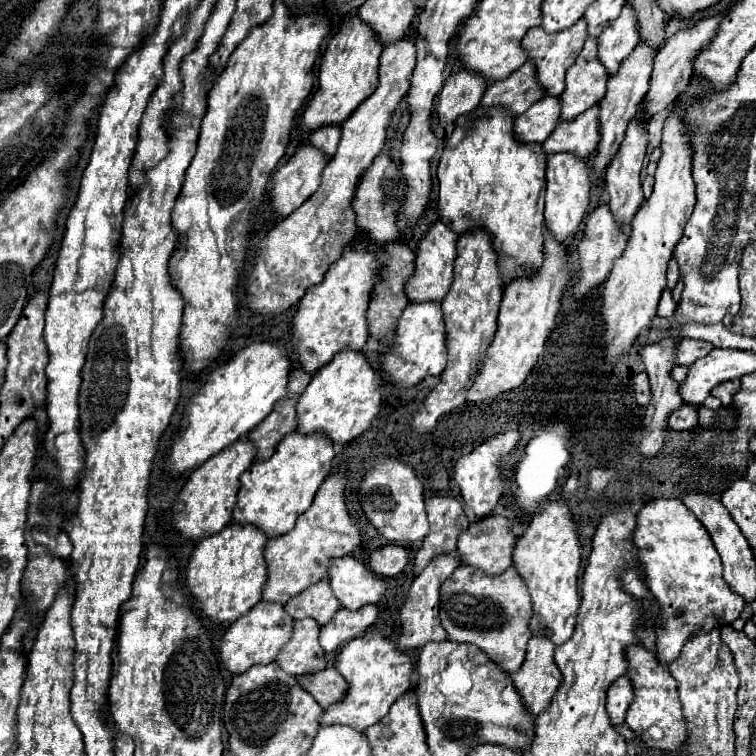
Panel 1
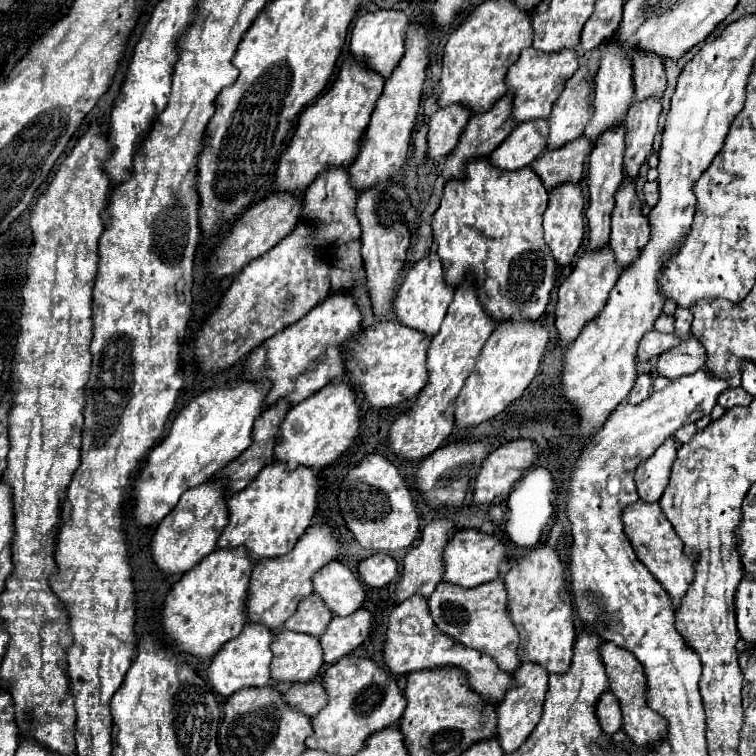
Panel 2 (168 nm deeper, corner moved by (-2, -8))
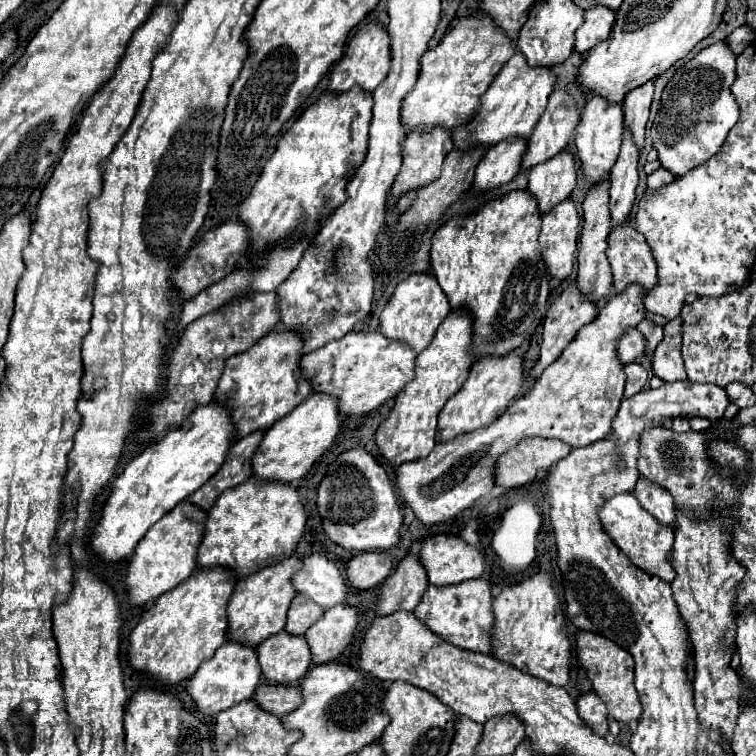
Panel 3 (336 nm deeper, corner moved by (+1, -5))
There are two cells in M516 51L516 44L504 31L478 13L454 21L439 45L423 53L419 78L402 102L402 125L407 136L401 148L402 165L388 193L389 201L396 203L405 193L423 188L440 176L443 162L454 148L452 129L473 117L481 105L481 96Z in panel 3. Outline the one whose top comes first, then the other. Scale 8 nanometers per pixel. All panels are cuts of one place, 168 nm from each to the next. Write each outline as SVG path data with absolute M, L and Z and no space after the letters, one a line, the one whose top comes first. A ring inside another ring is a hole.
M482 13L454 21L439 45L428 48L419 60L419 78L402 102L402 125L407 134L435 128L452 131L471 119L481 105L481 96L516 51L516 44Z
M435 128L427 132L415 130L408 133L401 148L401 168L388 193L389 201L396 203L405 193L409 193L409 191L413 191L414 189L423 188L424 185L435 181L441 174L443 162L447 154L453 148L452 131Z

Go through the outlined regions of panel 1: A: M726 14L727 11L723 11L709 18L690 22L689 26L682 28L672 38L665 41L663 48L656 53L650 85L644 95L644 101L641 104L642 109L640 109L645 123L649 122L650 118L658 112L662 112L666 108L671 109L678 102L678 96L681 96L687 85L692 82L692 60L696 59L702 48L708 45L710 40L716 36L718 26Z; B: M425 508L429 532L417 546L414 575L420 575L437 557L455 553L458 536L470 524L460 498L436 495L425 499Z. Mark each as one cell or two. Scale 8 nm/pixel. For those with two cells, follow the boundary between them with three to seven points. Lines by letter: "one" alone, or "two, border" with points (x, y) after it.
A: one
B: one

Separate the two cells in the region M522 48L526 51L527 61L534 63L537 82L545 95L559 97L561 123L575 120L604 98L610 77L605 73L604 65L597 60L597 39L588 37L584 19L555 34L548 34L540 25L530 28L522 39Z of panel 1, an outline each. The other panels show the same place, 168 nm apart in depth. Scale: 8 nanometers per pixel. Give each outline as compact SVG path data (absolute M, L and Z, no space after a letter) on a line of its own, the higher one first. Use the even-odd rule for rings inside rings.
M584 19L578 20L567 30L555 34L548 34L540 25L526 32L522 39L522 48L526 51L527 61L534 63L537 82L539 87L543 88L545 95L560 97L565 86L566 70L576 60L587 39L587 24Z
M588 37L576 60L566 70L565 86L560 93L560 121L568 123L593 108L605 96L610 77L597 60L597 39Z

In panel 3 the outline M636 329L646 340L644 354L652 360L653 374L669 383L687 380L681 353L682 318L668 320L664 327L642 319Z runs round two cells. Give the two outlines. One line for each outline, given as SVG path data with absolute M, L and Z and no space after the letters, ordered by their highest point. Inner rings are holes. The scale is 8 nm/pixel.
M675 317L664 325L664 338L653 352L653 374L661 381L674 382L687 380L682 359L682 318Z
M642 319L641 322L637 324L636 329L640 331L646 340L644 354L652 358L655 348L657 348L657 345L659 345L664 338L664 327L656 325L653 321L650 321L650 319Z

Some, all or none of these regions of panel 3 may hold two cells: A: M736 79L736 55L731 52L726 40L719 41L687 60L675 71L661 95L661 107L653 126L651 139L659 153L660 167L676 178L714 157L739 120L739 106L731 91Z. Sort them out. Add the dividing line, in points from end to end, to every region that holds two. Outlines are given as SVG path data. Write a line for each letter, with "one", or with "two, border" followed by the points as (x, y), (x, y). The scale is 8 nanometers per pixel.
A: one

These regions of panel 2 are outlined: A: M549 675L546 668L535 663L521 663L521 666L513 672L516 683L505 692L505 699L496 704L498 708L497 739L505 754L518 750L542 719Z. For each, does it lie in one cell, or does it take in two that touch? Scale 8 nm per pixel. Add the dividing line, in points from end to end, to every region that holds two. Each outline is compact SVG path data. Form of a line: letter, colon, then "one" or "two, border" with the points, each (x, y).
A: one

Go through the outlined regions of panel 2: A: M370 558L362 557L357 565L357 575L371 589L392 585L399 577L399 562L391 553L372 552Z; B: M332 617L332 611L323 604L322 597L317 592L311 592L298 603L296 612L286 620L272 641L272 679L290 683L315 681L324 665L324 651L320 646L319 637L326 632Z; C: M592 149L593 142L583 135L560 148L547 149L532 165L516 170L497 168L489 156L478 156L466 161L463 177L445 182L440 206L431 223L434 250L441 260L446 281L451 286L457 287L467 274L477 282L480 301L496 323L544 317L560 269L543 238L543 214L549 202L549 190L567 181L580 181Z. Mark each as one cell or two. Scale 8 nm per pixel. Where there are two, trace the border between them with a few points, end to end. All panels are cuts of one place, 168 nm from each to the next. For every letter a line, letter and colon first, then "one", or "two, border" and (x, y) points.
A: one
B: two, border (283, 628), (301, 633), (318, 637)
C: two, border (531, 165), (533, 171), (541, 179), (543, 186), (548, 191)

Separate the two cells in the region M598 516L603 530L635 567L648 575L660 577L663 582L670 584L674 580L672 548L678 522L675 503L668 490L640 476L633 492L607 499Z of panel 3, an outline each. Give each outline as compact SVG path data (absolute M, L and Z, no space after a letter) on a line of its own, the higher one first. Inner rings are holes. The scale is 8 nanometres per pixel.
M640 476L632 493L641 507L655 517L659 524L674 532L678 529L675 503L668 490Z
M632 492L614 495L605 501L598 512L599 521L607 535L629 561L648 575L660 577L663 582L671 583L675 577L672 564L674 531L663 526L645 511Z

